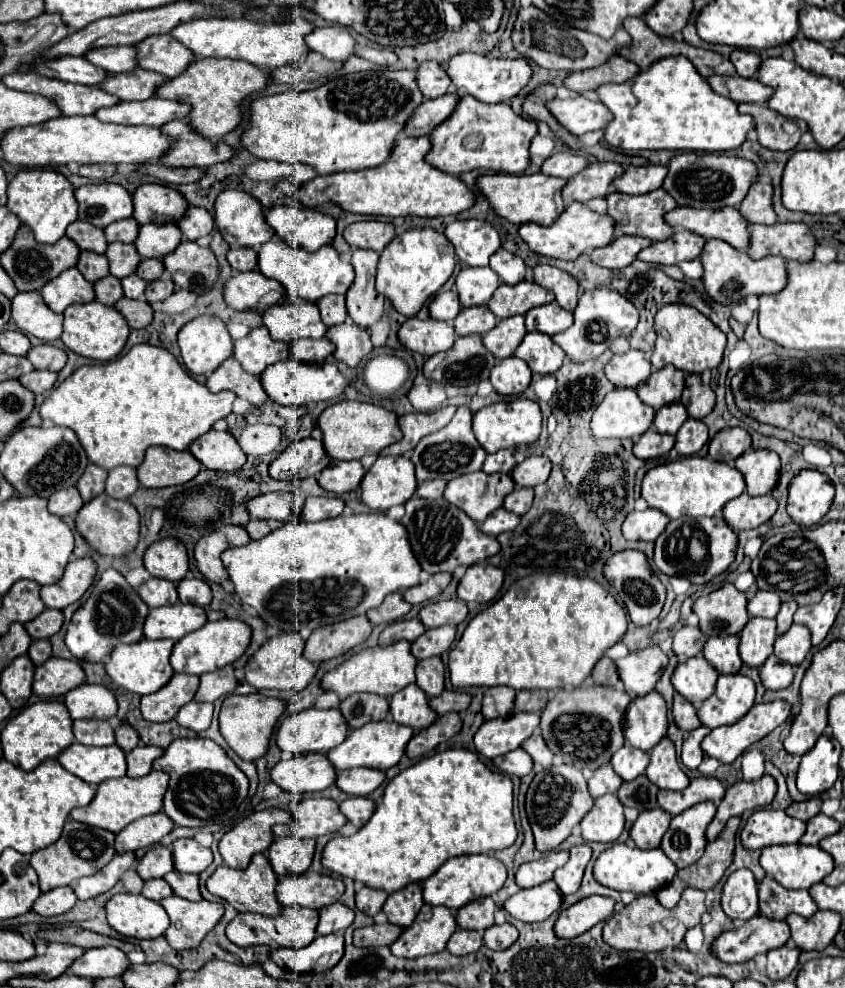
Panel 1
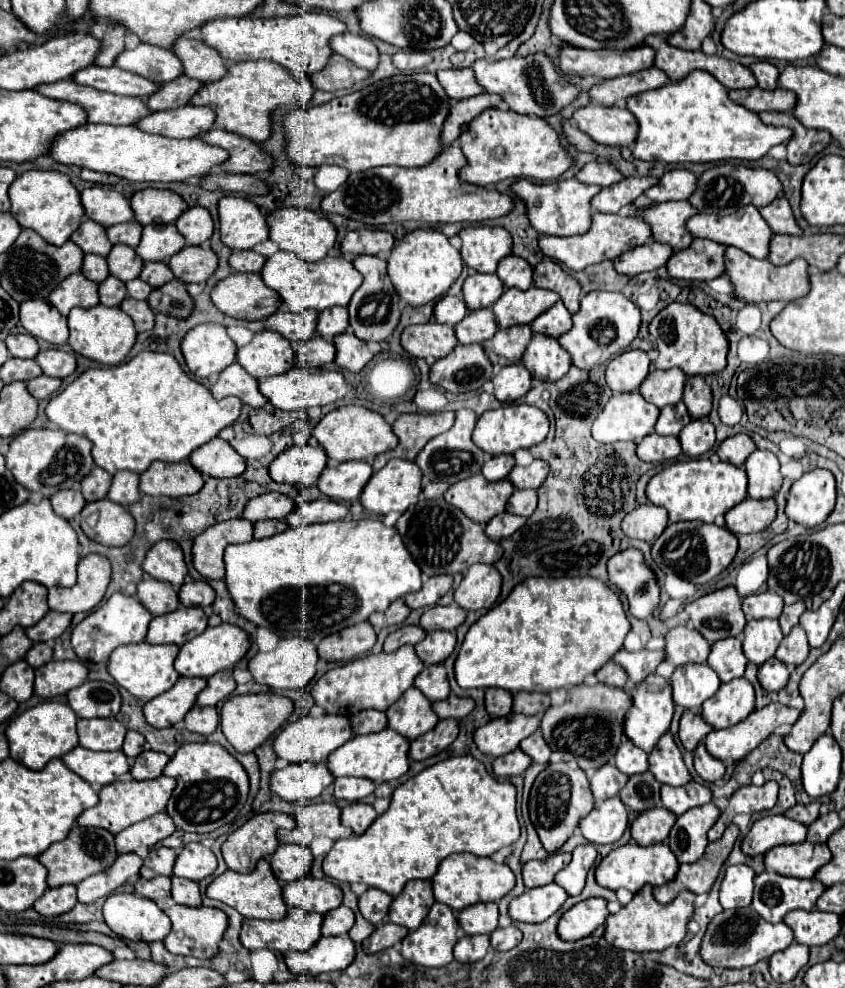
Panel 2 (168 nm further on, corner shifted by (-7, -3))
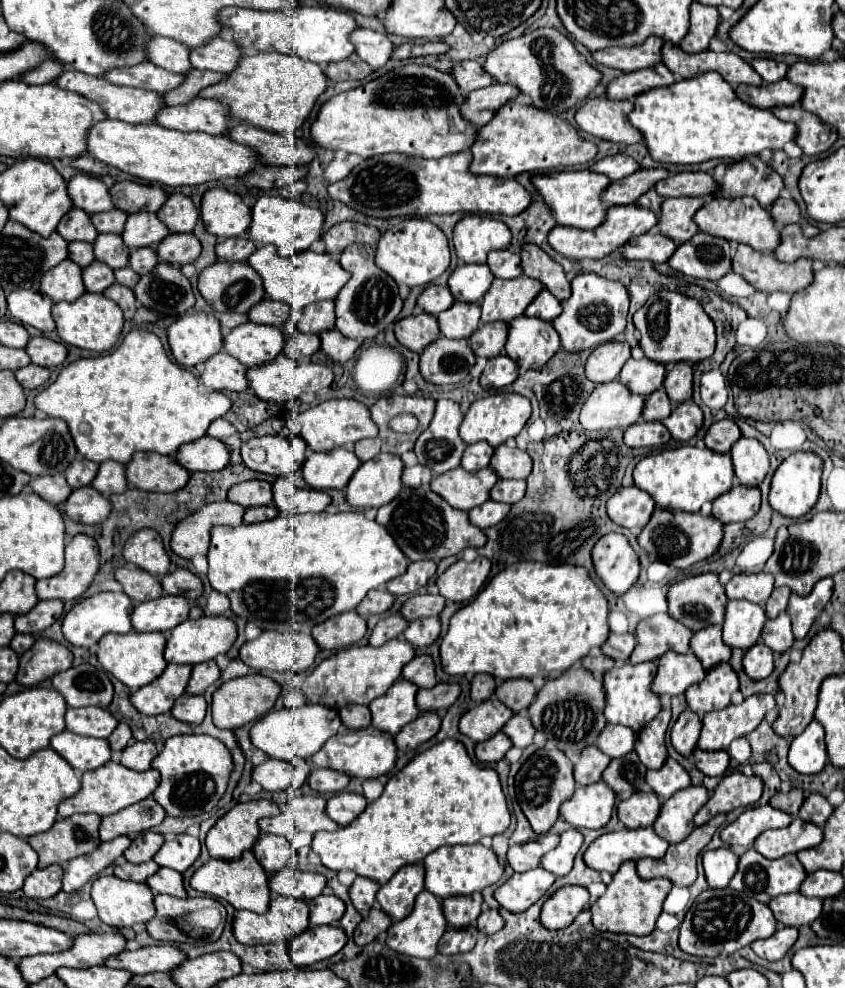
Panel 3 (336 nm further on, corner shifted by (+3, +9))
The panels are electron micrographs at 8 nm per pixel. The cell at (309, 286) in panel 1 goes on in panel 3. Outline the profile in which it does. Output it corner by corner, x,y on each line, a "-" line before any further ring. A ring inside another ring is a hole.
267,244
257,248
247,264
261,276
263,288
271,300
281,300
287,302
293,310
303,310
305,306
321,300
335,300
339,290
345,286
349,280
349,272
341,268
339,262
333,262
329,254
315,254
313,250
305,250
299,254
293,254
289,258
277,256
275,246

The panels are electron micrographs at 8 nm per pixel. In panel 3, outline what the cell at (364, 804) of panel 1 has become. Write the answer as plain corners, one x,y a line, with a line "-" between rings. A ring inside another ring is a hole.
341,792
341,794
335,794
327,800
325,814
331,820
335,820
339,826
345,826
345,824
351,824
365,810
365,806
367,806
365,796

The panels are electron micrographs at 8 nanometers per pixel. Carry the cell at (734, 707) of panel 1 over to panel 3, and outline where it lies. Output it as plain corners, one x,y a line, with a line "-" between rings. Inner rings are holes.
717,664
699,684
685,690
685,700
689,710
695,714
705,714
729,706
735,690
739,690
739,678
733,668
729,664

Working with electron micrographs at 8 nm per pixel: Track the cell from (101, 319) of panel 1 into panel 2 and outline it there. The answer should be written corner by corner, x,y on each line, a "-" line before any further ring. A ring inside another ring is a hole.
97,304
95,308
73,308
67,316
67,322
71,332
69,346
77,354
105,366
121,364
135,344
135,336
137,336
135,326
131,318
127,318
127,314
123,314
119,308
109,308
103,304

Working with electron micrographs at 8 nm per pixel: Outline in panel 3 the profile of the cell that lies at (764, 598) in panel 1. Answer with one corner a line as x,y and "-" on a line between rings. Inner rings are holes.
767,572
735,574
725,584
725,592
729,600
749,600
755,604
763,604
773,592
773,576

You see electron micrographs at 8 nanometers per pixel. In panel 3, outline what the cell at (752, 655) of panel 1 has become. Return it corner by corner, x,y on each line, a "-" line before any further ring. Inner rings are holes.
729,600
723,620
723,642
731,648
751,648
763,630
767,616
759,604
745,600

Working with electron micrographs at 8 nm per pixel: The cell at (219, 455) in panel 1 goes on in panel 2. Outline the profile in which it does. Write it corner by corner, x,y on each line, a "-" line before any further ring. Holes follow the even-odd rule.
215,436
211,442
199,446
189,462
207,476
213,478
235,478
245,470
245,458
223,438

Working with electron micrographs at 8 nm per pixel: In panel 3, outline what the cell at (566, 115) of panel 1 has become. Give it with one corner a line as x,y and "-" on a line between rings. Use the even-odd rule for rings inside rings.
595,98
587,100
583,108
579,108
575,120
577,126
595,136
617,144
637,144
641,142
641,132
631,126
629,112
633,110
631,100
607,100
607,98

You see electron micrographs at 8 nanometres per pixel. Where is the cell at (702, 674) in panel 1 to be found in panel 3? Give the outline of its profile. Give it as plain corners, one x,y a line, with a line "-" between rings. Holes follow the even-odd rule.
677,652
663,654
657,660
657,666
659,668
651,686
651,690
657,696
683,694
691,684
697,684
705,678
705,668
689,652
687,654
677,654

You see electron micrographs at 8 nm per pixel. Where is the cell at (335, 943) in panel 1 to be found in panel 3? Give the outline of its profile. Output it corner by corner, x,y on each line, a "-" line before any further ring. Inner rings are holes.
339,924
327,926
309,926
309,930
301,932
297,938
289,942
289,954
295,966
311,966
319,960
331,958
337,954
347,942
347,936

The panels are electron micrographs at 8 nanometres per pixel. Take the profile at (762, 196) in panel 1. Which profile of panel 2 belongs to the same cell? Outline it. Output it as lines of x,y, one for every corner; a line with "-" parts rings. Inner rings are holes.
785,196
775,198
775,202
759,208
761,216
767,220
773,234
803,234
803,230
797,226
791,206

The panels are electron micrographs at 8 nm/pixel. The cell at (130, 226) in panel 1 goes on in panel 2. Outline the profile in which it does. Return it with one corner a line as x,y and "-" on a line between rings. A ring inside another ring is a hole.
131,220
131,222
123,222
123,224
115,224
115,226
107,228
107,236
109,236
111,244
127,244
127,246
135,248
139,244
141,230
143,230
143,226
135,220

